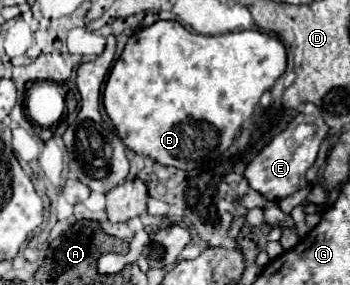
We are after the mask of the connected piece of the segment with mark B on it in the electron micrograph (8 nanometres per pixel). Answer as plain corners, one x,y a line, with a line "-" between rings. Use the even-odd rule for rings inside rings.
157,20
151,26
145,26
143,30
135,32
127,40
127,44
123,48
123,54
119,56
119,60
111,68
109,80
107,80
105,90
103,90
102,103
105,104
105,112
109,114
113,126
117,128
119,138
123,140
123,144
129,150
133,150
137,154
143,154
143,156
151,156
155,162
159,162
163,166
175,166
175,168
181,168
181,170
189,170
189,164
191,164
191,170
193,170
201,158
205,158
213,152
215,152
215,156
219,156
219,154
223,154
223,150
227,150
231,146
231,142
235,140
235,134
239,132
241,124
253,114
253,108
259,104
261,94
271,90
275,80
283,72
285,72
285,46
281,44
281,40
277,36
271,36
271,34
259,32
259,30
229,32
229,34
221,34
221,36
203,36
203,34
193,34
193,32
185,30
175,20

